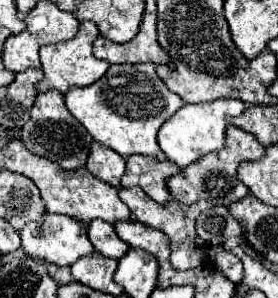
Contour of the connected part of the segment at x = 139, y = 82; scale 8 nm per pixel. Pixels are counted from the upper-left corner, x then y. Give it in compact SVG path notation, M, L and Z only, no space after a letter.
M113 64L95 84L71 88L65 94L65 104L97 142L115 150L123 158L145 154L165 160L165 154L157 144L157 132L161 124L185 102L163 84L163 80L155 74L153 64Z

